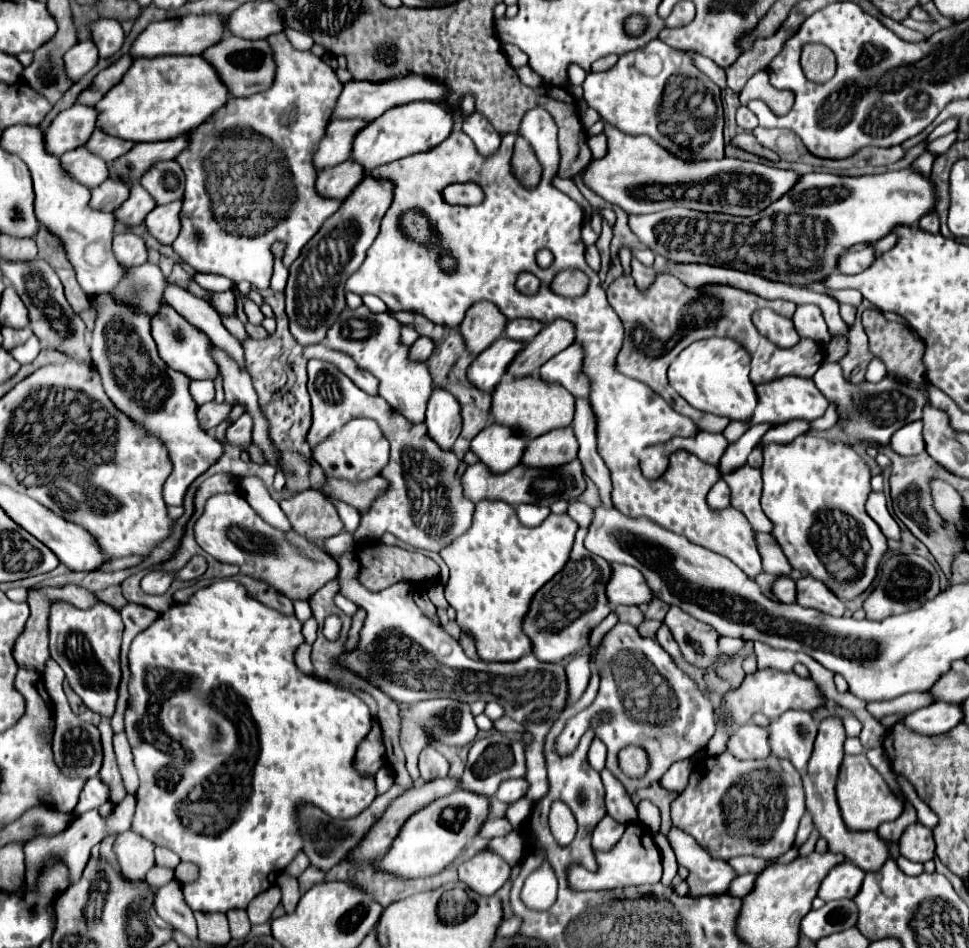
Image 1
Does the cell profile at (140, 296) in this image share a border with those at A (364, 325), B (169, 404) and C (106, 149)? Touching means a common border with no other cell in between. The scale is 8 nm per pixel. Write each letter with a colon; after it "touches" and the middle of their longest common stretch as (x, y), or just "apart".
A: apart
B: touches (129, 303)
C: apart

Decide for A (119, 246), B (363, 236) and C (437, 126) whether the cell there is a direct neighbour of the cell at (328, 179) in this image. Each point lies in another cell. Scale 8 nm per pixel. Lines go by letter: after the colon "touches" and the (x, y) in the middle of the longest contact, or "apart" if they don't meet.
A: apart
B: touches (356, 186)
C: touches (358, 164)

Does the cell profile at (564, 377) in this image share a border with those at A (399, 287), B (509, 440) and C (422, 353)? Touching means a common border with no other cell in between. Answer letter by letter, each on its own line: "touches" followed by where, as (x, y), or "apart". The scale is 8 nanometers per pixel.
A: touches (581, 367)
B: apart
C: apart

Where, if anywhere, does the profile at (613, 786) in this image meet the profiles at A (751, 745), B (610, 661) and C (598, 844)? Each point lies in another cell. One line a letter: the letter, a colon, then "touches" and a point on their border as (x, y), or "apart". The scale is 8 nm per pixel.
A: apart
B: touches (618, 781)
C: touches (615, 819)

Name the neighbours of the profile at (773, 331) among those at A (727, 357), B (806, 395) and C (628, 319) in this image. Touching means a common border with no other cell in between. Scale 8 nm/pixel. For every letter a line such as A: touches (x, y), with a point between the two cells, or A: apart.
A: apart
B: apart
C: touches (765, 335)

